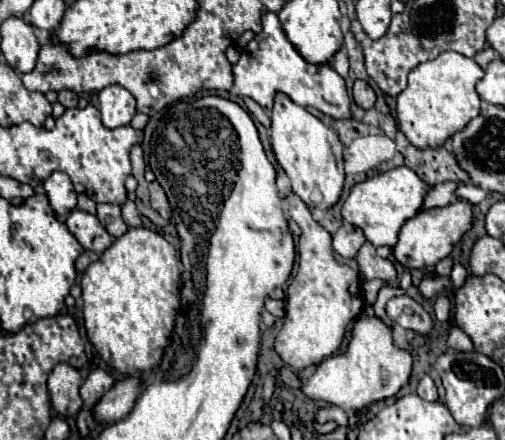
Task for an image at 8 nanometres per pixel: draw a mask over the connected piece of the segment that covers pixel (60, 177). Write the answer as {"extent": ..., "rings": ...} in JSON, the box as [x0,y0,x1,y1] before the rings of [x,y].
{"extent":[43,172,77,216],"rings":[[[53,172],[43,182],[43,190],[45,190],[55,214],[67,216],[77,206],[77,192],[65,172]]]}

